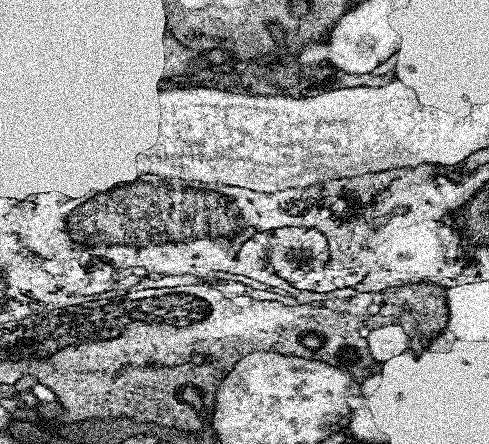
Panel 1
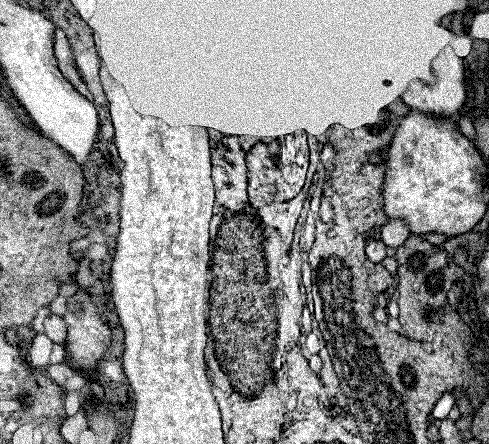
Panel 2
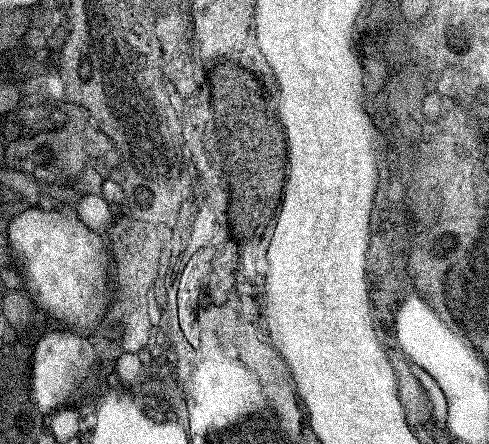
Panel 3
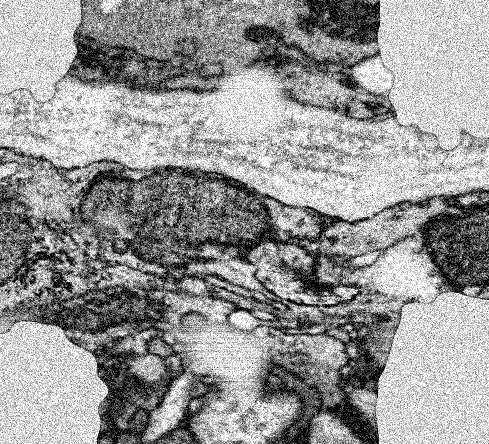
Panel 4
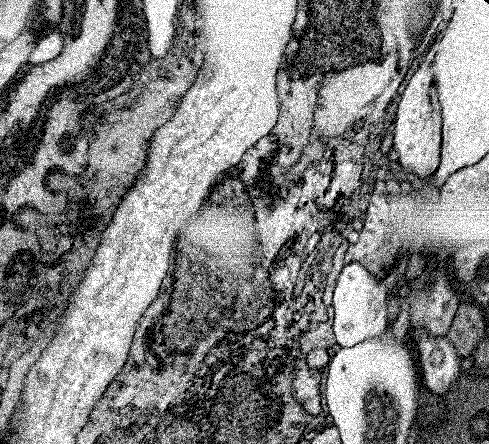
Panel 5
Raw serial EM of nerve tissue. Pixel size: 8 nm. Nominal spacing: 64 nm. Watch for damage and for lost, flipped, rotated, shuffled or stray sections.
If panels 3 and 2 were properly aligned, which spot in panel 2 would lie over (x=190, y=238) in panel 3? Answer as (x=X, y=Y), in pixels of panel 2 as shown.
(x=301, y=214)

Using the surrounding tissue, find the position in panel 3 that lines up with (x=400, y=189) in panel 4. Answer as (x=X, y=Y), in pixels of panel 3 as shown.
(x=303, y=369)

